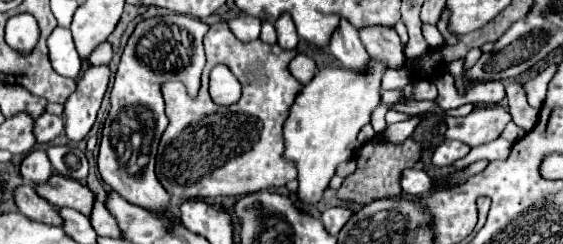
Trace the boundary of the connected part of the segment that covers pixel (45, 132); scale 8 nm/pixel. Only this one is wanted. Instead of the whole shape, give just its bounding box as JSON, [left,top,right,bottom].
[34,113,64,143]

